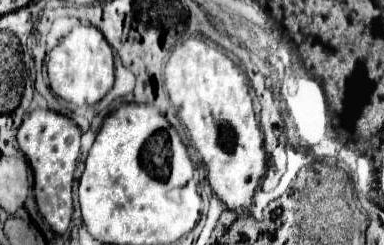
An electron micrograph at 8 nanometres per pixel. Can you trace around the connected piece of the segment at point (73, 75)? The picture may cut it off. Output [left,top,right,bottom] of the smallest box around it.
[48,24,114,106]

